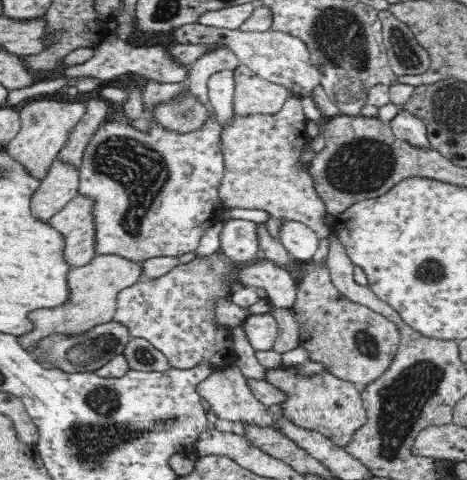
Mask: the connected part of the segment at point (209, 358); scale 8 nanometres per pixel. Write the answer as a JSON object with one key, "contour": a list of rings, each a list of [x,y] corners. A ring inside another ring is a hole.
{"contour":[[[218,249],[216,255],[178,265],[158,279],[137,281],[117,295],[114,320],[126,325],[132,338],[144,338],[164,352],[170,367],[191,368],[200,362],[210,362],[214,367],[234,364],[233,334],[215,322],[215,299],[230,297],[234,285],[262,287],[274,306],[291,308],[297,296],[299,281],[290,270],[263,257],[256,262],[244,268],[234,268]]]}

